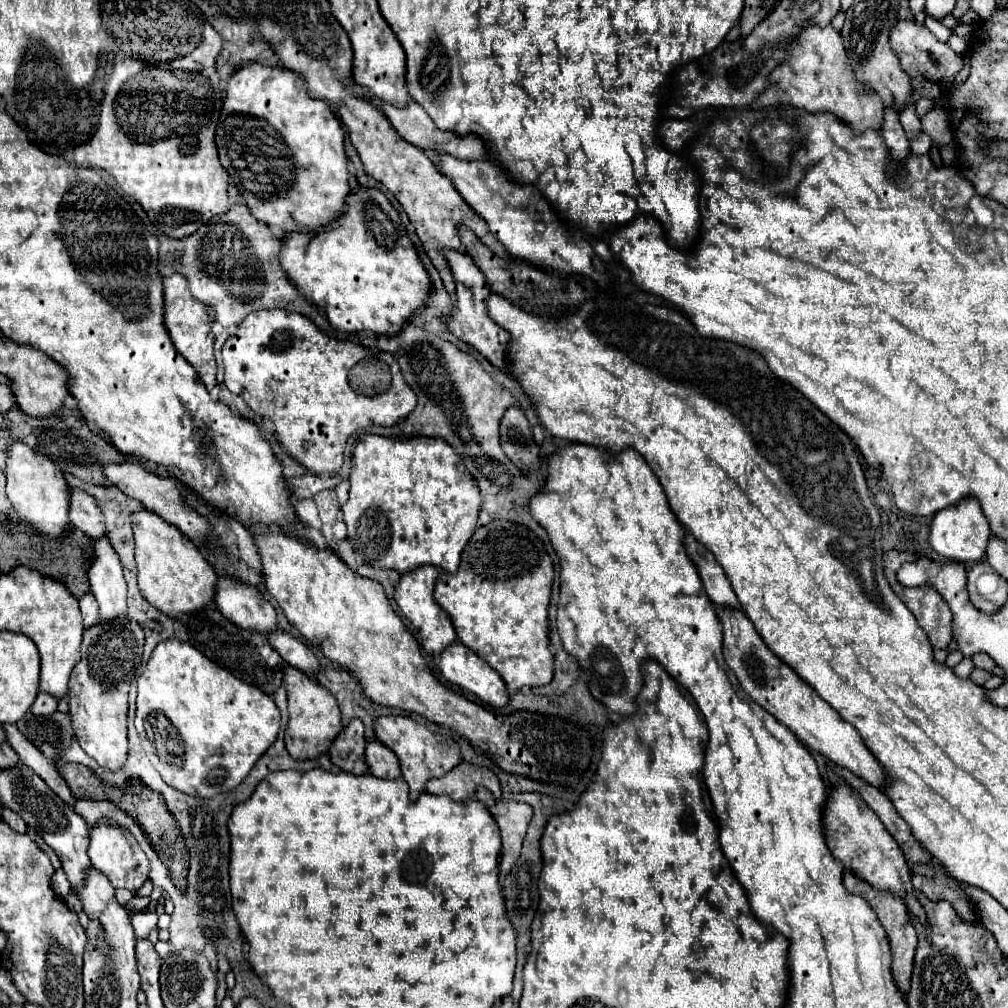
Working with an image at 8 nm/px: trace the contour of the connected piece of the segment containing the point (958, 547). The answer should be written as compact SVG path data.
M964 498L952 506L946 506L942 512L938 512L930 524L930 546L940 556L946 556L950 560L958 562L978 562L986 554L990 538L990 526L988 520L980 508L980 502L972 498Z

